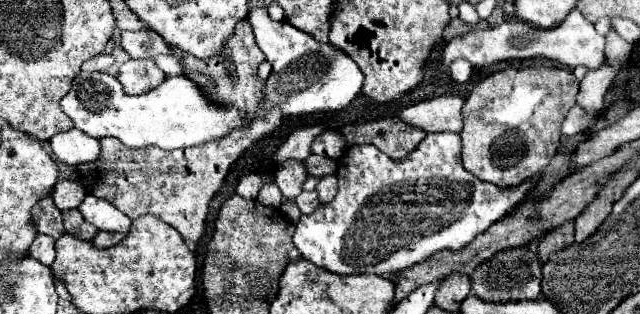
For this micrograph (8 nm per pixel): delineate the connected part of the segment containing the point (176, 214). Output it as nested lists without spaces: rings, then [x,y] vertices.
[[[272,108],[262,118],[252,120],[240,130],[232,130],[218,140],[184,150],[162,150],[156,146],[136,150],[124,146],[116,138],[102,138],[100,160],[96,164],[84,164],[78,170],[94,196],[112,202],[132,220],[136,220],[140,214],[160,216],[166,224],[174,226],[182,234],[190,250],[196,250],[198,240],[206,228],[210,200],[222,188],[232,164],[244,154],[248,146],[256,144],[264,136],[270,136],[274,130],[280,130],[282,120],[284,116],[280,108]]]

